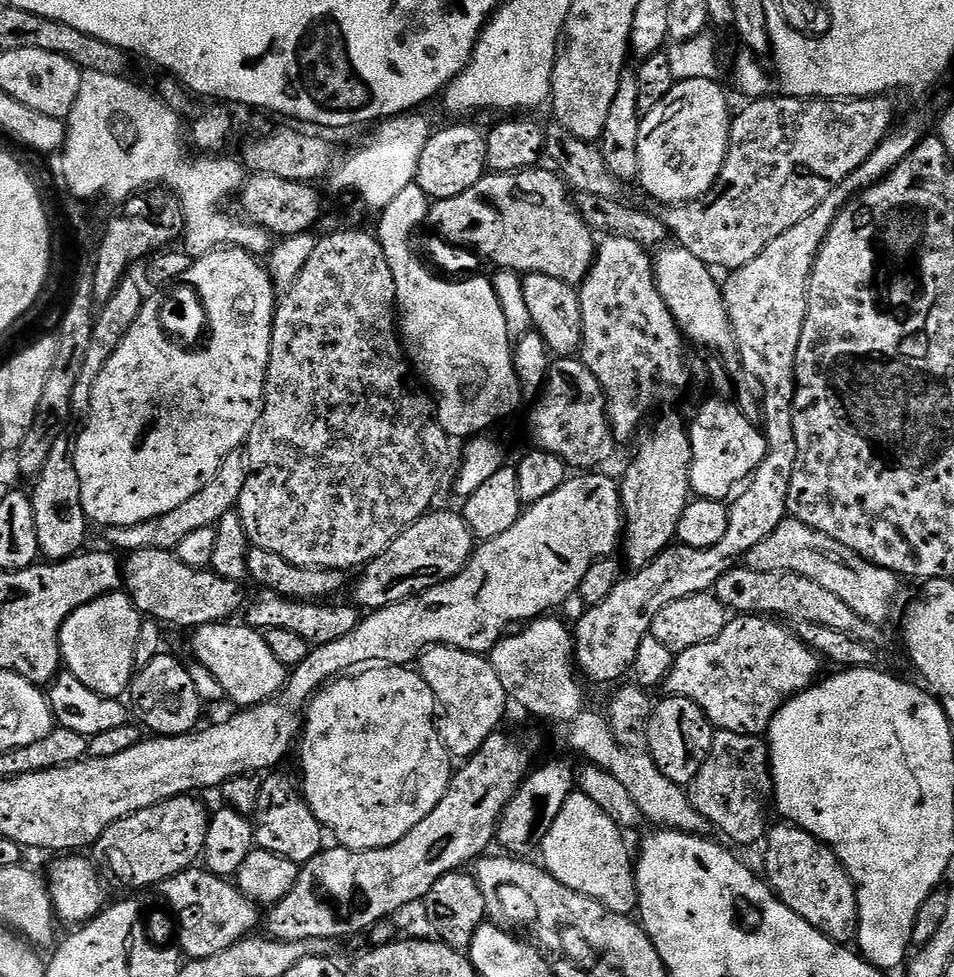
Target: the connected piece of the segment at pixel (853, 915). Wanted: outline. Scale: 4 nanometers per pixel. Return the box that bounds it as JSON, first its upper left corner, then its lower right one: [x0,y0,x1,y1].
[764,822,858,946]

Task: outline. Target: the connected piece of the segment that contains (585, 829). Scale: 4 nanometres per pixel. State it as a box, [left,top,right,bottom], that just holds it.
[538,790,637,916]

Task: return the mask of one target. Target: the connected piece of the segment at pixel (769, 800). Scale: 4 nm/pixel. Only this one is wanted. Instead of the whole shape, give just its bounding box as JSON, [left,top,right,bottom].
[687,731,774,844]

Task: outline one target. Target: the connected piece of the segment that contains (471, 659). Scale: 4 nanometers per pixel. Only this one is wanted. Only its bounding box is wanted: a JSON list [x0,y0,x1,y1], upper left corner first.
[418,644,510,758]

